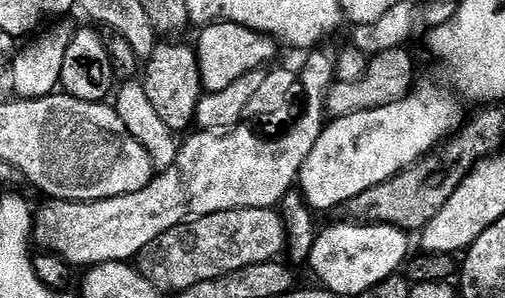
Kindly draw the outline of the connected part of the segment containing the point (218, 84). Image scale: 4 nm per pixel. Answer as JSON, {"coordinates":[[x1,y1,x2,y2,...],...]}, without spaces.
{"coordinates":[[214,22,200,29,201,37,195,43,197,56,197,74,200,85,206,93,226,90,237,79,249,71,255,71,265,66,268,60,273,60,279,51,279,45,271,36,262,36,250,28,238,24]]}

